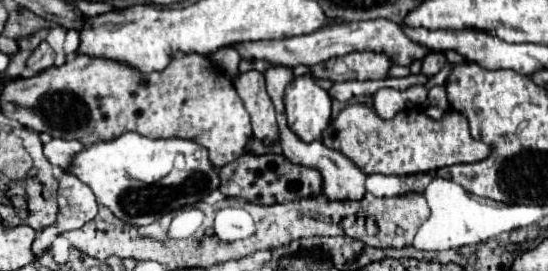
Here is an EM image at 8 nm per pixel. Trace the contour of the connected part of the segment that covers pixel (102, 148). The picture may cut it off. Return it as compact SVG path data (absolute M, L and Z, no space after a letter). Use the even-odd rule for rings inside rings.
M135 132L85 148L75 156L69 172L95 192L99 204L133 226L145 226L175 208L193 206L219 188L219 168L209 160L207 148L193 140L153 140Z

